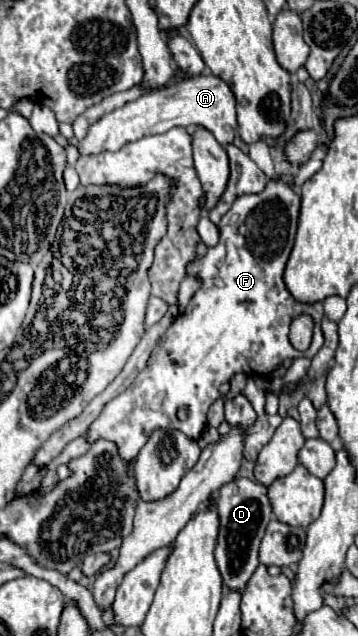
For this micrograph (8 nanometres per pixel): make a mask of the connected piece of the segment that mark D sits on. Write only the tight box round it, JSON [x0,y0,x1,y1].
[215,478,271,592]

